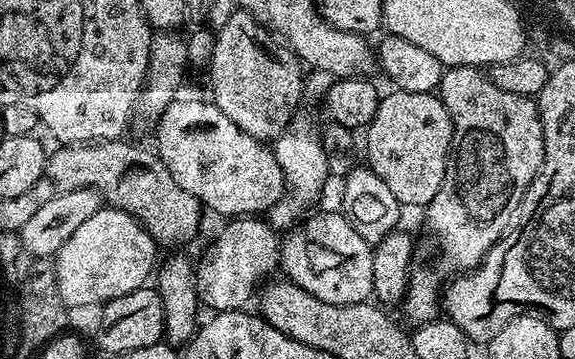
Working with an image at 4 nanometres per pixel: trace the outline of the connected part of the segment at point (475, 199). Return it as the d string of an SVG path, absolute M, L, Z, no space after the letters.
M448 67L441 78L439 97L451 116L453 143L445 161L443 184L423 210L441 255L437 262L410 269L409 285L401 302L406 316L415 324L438 317L443 298L441 278L480 266L487 252L506 237L505 229L523 206L525 194L545 159L545 133L536 101L495 88L484 69Z

